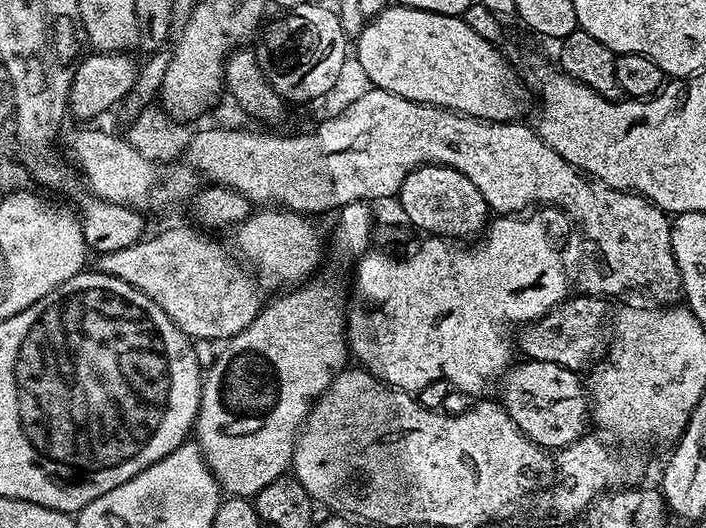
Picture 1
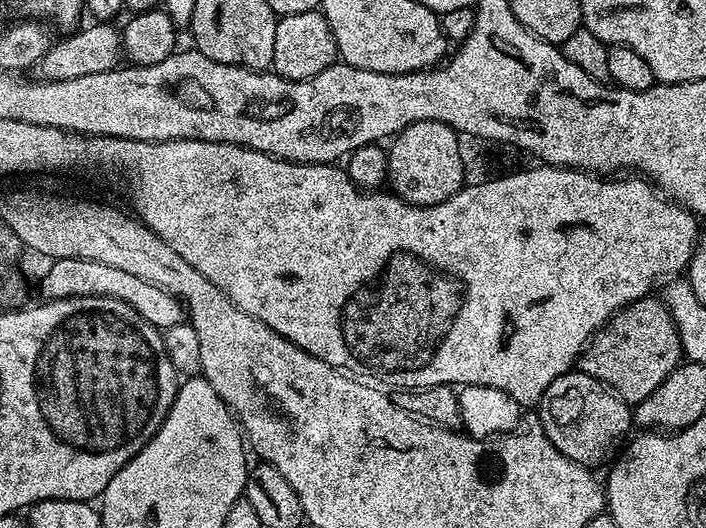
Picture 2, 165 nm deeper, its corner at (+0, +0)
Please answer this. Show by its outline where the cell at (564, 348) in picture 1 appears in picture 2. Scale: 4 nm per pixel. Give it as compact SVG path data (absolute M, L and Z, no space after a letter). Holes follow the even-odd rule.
M649 294L614 313L608 319L608 323L592 335L588 345L580 354L578 368L579 371L590 374L590 378L611 388L625 404L635 406L641 404L646 398L650 398L650 394L654 394L654 390L658 390L658 386L662 386L662 382L666 382L668 375L681 362L680 335L674 326L672 313L668 311L663 299Z

